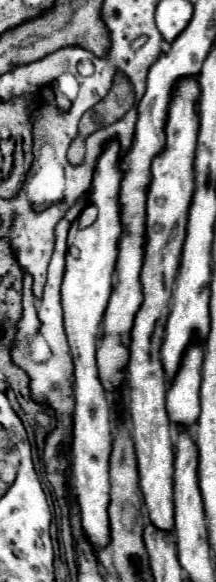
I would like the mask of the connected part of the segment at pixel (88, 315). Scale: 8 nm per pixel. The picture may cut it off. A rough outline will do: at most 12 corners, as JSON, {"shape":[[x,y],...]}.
{"shape":[[119,144],[97,160],[97,220],[73,224],[61,284],[75,362],[73,494],[109,544],[113,406],[95,350],[121,236]]}

